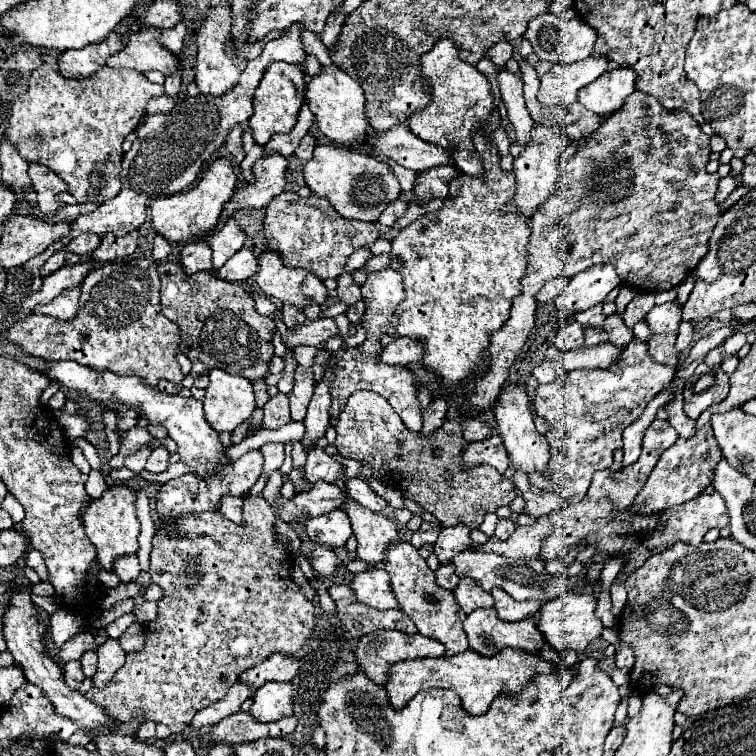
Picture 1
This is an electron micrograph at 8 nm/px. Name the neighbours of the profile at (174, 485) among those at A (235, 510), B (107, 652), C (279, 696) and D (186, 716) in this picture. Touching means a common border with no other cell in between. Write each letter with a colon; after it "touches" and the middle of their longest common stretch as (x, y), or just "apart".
A: touches (231, 496)
B: apart
C: apart
D: touches (194, 513)

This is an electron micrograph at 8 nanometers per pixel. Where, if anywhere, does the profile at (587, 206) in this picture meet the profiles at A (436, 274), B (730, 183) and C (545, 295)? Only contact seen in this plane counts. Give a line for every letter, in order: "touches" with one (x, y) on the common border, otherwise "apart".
A: touches (520, 283)
B: touches (716, 192)
C: touches (551, 279)

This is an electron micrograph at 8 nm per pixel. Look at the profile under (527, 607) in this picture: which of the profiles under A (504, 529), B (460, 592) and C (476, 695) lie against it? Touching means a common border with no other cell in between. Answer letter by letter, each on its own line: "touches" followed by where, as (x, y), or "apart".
A: apart
B: touches (492, 599)
C: apart

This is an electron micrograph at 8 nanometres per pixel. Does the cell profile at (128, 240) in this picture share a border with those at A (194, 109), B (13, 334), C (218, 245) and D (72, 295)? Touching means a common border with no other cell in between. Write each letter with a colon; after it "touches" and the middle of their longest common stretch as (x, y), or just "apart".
A: touches (117, 235)
B: touches (116, 260)
C: apart
D: apart

